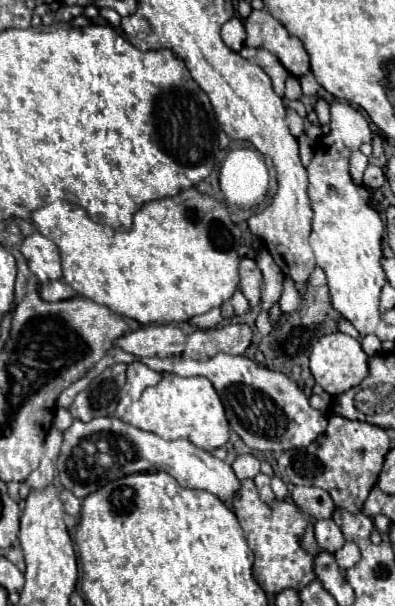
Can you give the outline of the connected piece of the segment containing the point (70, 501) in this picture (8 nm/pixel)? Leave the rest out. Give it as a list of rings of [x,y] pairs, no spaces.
[[[61,491],[61,501],[63,501],[63,507],[69,515],[79,515],[81,501],[71,491]]]

